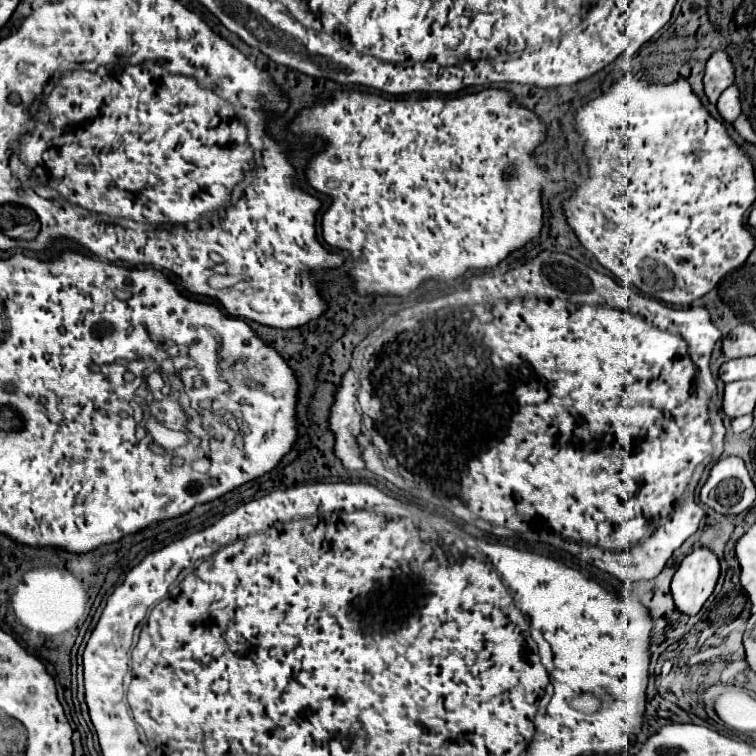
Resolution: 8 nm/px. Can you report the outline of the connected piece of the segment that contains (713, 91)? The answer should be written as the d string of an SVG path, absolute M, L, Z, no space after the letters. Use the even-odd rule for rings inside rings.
M715 51L707 65L705 65L705 75L703 75L703 87L709 103L717 103L719 95L733 85L733 65L727 57L725 51Z

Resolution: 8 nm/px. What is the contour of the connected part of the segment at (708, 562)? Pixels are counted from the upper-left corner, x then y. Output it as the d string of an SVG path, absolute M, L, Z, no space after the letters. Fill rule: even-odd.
M693 549L675 571L671 581L671 593L679 611L695 615L701 605L709 599L719 577L717 557L705 549Z

